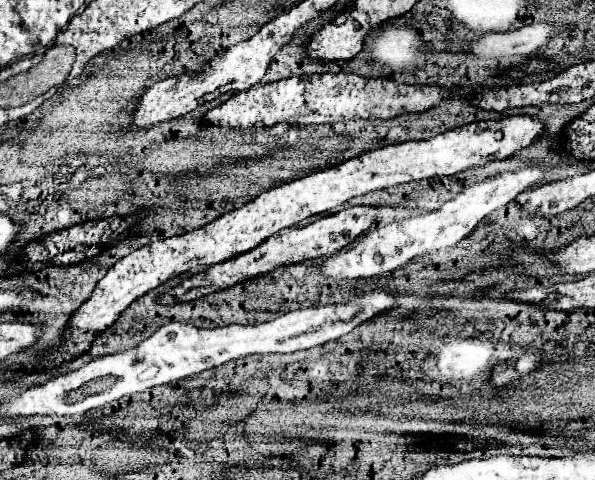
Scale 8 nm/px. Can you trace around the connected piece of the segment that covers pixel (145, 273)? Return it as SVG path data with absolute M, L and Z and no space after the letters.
M501 116L497 120L481 120L473 124L465 124L453 130L447 130L435 138L427 140L413 140L413 142L401 142L383 146L371 152L365 152L357 158L351 158L347 162L341 162L337 166L331 166L327 170L311 172L299 180L287 182L283 186L271 188L257 196L253 202L245 204L243 208L225 212L211 224L197 228L193 232L187 232L183 236L173 236L165 240L157 240L149 246L143 246L129 256L121 258L115 266L111 266L103 280L99 280L97 288L93 290L91 298L73 312L73 316L67 322L67 328L63 332L63 340L47 350L47 354L39 362L21 364L21 372L39 372L39 370L53 370L61 366L63 362L69 362L73 358L79 358L81 354L87 354L95 338L111 328L111 324L119 318L119 314L139 296L143 296L149 290L155 290L159 284L191 270L197 266L213 266L225 260L231 260L239 254L245 254L247 250L253 250L261 242L265 242L269 236L277 234L283 228L295 226L309 216L323 214L327 210L333 210L347 200L373 192L383 190L395 184L411 182L411 180L423 180L433 176L453 176L469 166L481 166L487 162L505 160L513 152L521 148L529 148L541 134L545 124L541 120L529 118L529 116Z

